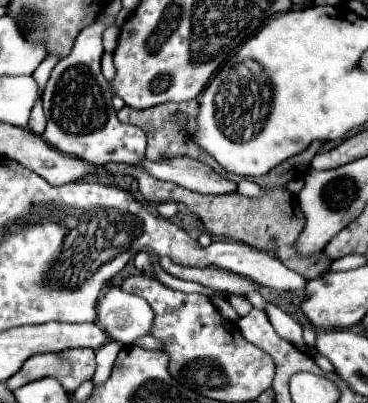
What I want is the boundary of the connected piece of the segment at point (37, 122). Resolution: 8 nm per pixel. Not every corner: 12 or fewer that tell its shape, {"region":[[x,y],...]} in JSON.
{"region":[[37,99],[31,117],[29,131],[41,135],[45,131],[45,115]]}

